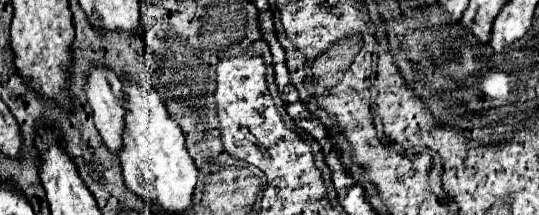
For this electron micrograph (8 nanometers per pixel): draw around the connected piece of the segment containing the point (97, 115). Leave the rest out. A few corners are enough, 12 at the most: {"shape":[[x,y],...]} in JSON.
{"shape":[[93,68],[85,92],[105,146],[119,156],[125,94],[109,68]]}

